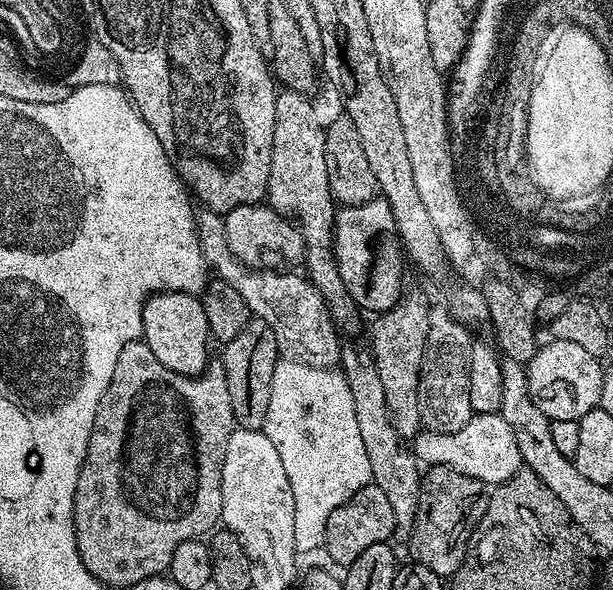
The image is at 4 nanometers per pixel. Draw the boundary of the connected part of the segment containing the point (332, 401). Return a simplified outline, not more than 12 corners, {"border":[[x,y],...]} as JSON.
{"border":[[281,358],[262,428],[297,552],[372,482],[339,370]]}

